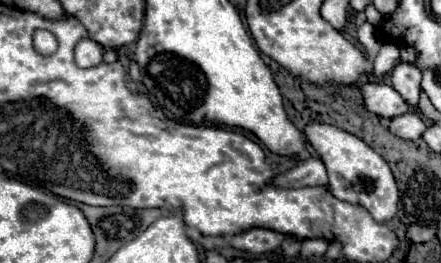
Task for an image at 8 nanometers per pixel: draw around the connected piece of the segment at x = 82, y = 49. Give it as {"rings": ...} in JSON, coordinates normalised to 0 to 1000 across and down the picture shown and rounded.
{"rings":[[[188,144],[170,175],[170,236],[179,259],[206,259],[234,236],[234,183],[206,144]]]}

